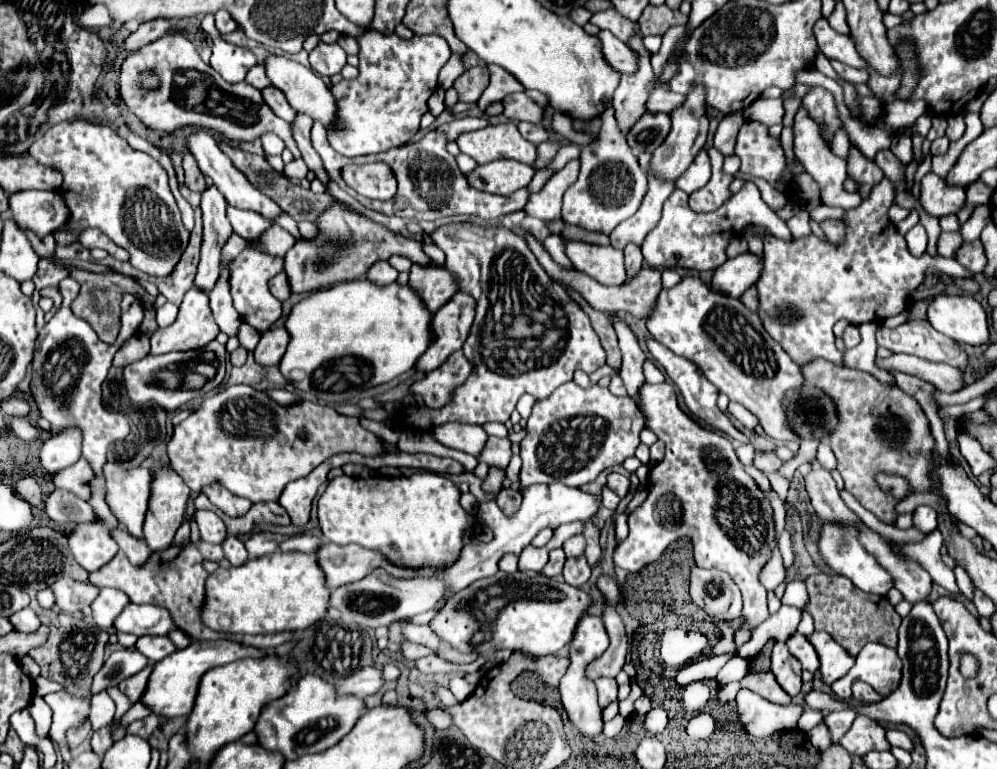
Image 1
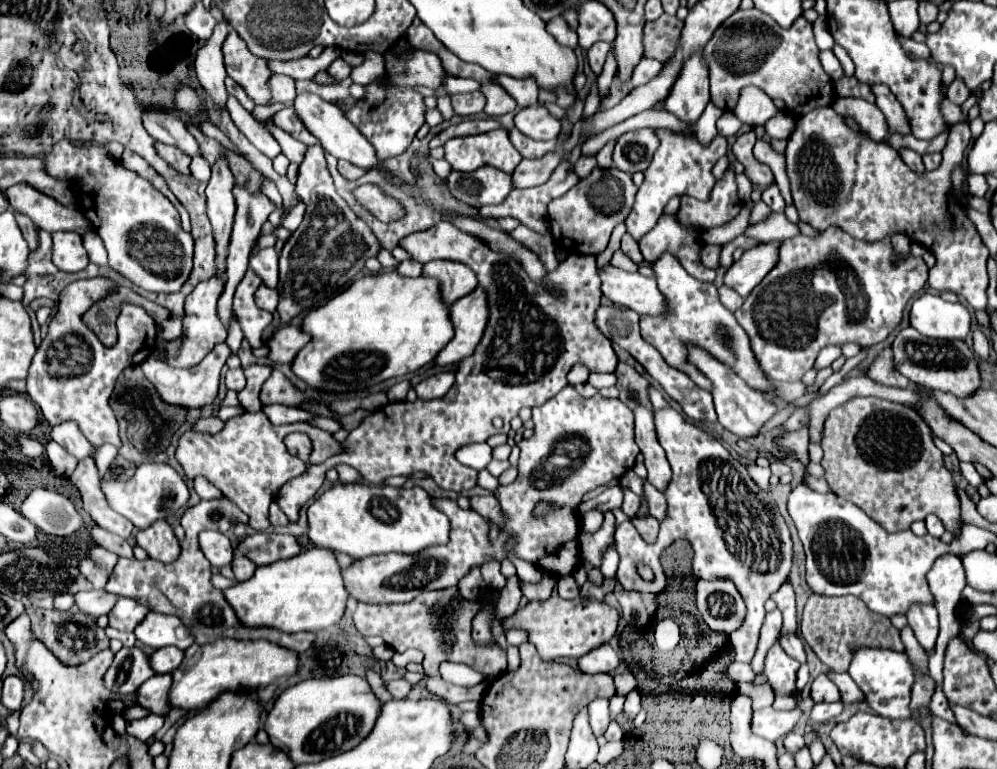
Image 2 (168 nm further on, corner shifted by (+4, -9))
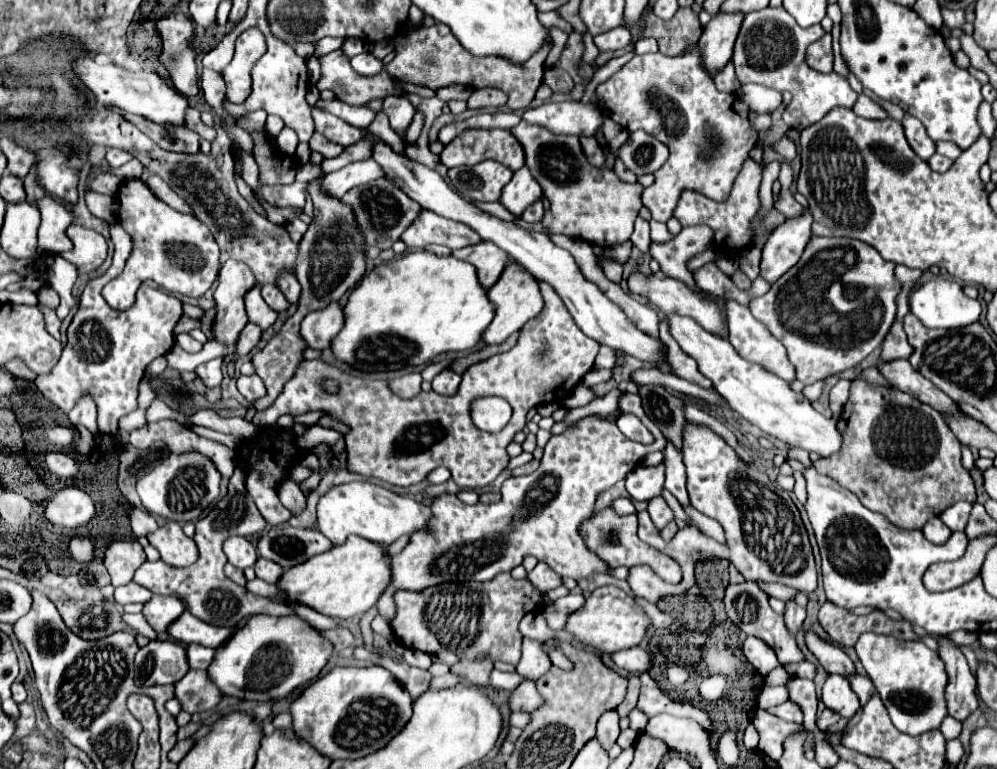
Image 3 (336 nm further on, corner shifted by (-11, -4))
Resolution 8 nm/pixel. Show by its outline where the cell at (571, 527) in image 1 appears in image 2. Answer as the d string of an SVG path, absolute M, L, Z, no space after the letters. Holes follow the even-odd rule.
M588 510L588 512L580 518L580 534L594 534L594 532L600 528L602 520L604 520L602 512Z

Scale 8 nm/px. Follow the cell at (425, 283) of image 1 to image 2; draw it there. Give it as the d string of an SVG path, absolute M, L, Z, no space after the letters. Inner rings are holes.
M434 260L422 266L422 276L426 278L438 278L440 282L440 294L444 302L452 304L458 298L470 294L476 288L476 274L468 270L468 266L448 260Z

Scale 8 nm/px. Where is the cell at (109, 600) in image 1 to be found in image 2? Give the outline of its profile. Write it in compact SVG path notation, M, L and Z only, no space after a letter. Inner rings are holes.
M120 598L116 606L108 612L108 626L122 630L122 632L132 632L136 624L148 614L150 610L142 604L138 604L132 598Z

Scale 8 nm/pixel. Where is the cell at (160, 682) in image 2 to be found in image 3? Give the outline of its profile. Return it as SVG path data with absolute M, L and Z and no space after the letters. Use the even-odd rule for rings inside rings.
M191 669L181 681L175 683L175 697L181 701L183 711L201 713L201 711L215 709L223 693L209 679L207 671Z

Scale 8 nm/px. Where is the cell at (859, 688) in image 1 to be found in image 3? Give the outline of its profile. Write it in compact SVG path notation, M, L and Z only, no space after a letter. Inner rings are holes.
M805 631L805 643L807 643L807 649L817 657L819 665L827 673L837 673L837 675L855 673L853 661L847 657L847 653L839 645L821 639L813 631Z

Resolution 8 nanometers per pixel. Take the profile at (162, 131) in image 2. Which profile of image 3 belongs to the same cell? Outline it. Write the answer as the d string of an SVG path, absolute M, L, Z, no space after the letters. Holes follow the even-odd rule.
M81 57L73 61L73 75L95 95L97 103L101 105L117 105L129 113L143 115L155 123L169 123L169 125L183 125L185 109L189 107L187 97L183 97L173 85L165 83L157 73L153 71L139 71L131 73L123 67L97 67L97 63L91 57Z

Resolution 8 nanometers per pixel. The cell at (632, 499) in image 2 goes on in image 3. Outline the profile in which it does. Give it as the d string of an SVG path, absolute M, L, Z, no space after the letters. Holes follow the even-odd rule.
M653 497L653 499L649 501L647 511L649 511L649 515L651 515L653 523L657 525L657 529L663 529L669 521L673 521L673 519L675 519L675 515L673 515L671 507L667 505L667 501L665 501L663 497Z

